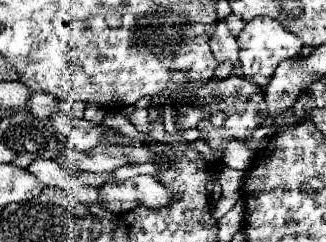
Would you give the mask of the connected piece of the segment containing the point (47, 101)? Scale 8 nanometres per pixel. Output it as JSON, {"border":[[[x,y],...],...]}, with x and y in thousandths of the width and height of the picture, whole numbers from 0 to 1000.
{"border":[[[107,380],[101,388],[101,413],[89,421],[89,463],[101,463],[113,488],[156,488],[163,471],[187,463],[181,405],[163,397],[163,388]]]}

